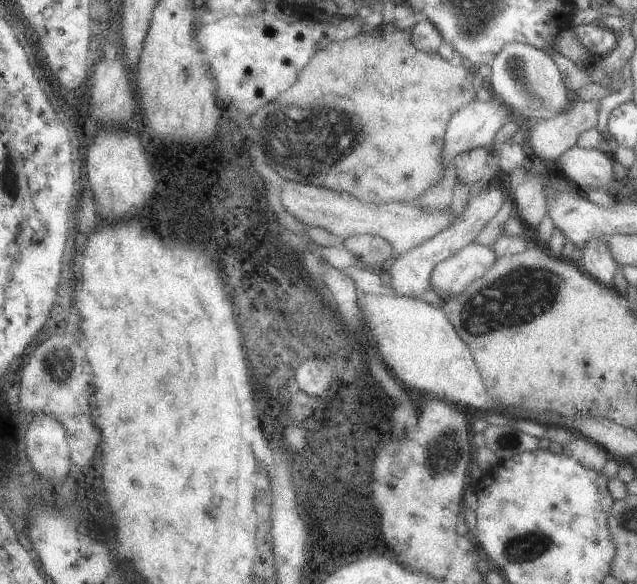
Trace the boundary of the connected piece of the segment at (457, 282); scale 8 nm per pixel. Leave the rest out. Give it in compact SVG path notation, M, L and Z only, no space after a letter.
M470 243L463 250L453 254L451 257L440 261L430 275L430 287L436 294L446 294L441 299L446 300L449 297L460 294L471 282L479 279L495 263L496 255L490 247L482 246L478 243Z

